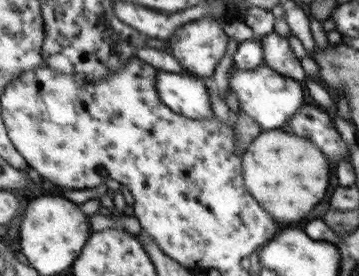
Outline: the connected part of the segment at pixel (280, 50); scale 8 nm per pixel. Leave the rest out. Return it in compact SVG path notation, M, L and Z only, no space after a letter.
M275 31L262 36L262 52L264 63L281 76L287 76L301 82L306 73L301 66L300 59L294 54L287 38L281 37Z

